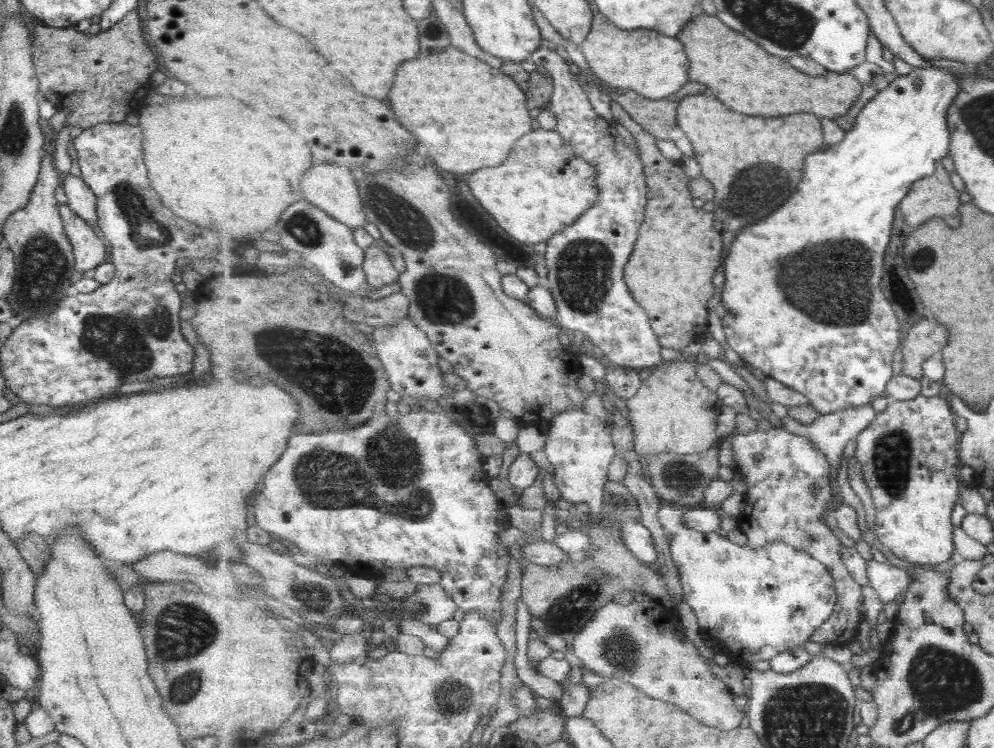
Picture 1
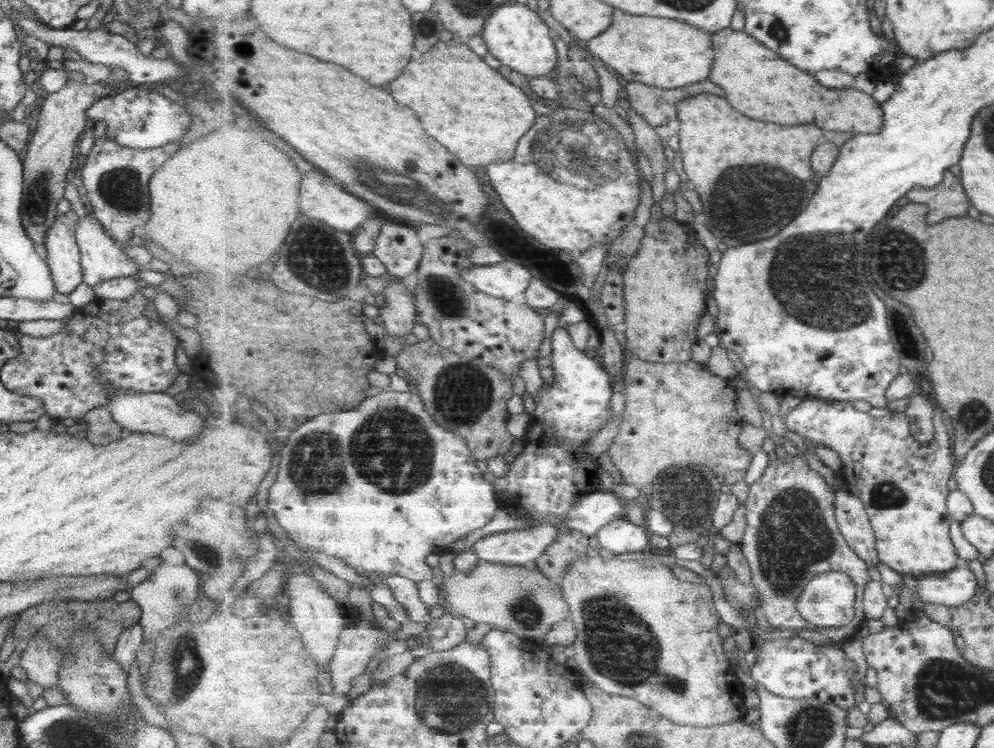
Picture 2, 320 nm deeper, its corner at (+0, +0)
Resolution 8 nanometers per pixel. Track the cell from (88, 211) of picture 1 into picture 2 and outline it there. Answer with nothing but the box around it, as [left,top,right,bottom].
[75,215,136,289]

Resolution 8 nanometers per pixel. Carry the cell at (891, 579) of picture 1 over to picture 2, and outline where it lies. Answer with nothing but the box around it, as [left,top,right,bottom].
[916,564,978,609]

